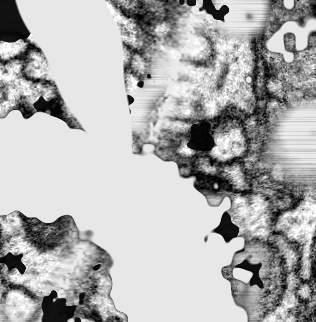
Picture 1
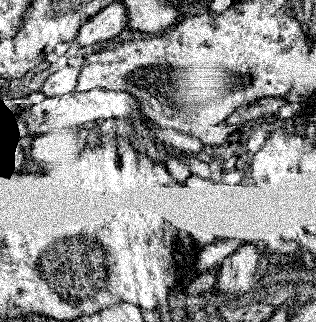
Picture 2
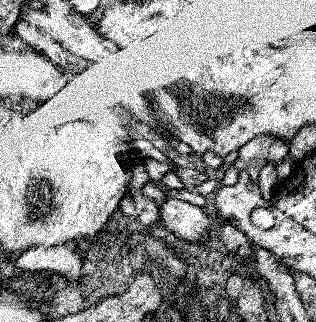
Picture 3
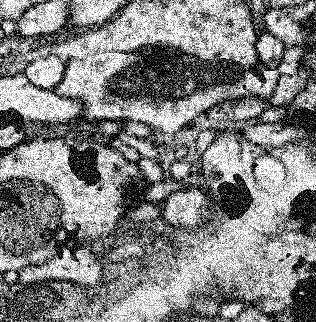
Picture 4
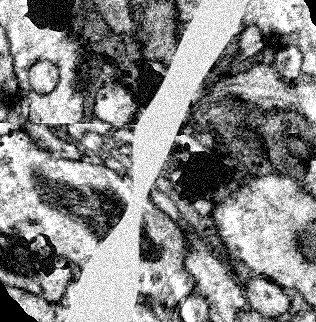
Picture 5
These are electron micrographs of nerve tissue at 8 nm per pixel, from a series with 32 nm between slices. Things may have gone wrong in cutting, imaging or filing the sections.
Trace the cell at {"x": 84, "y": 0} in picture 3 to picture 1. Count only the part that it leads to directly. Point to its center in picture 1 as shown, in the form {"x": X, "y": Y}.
{"x": 18, "y": 305}

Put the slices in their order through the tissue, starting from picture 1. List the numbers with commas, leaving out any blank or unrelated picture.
1, 4, 2, 5, 3

